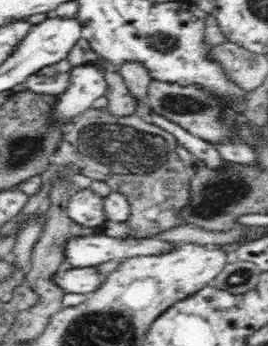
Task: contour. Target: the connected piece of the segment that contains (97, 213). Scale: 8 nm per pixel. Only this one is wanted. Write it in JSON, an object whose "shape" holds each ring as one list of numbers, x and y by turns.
{"shape":[[90,187,71,192,67,202,68,216,84,227,100,227,107,220,104,214,103,196]]}

